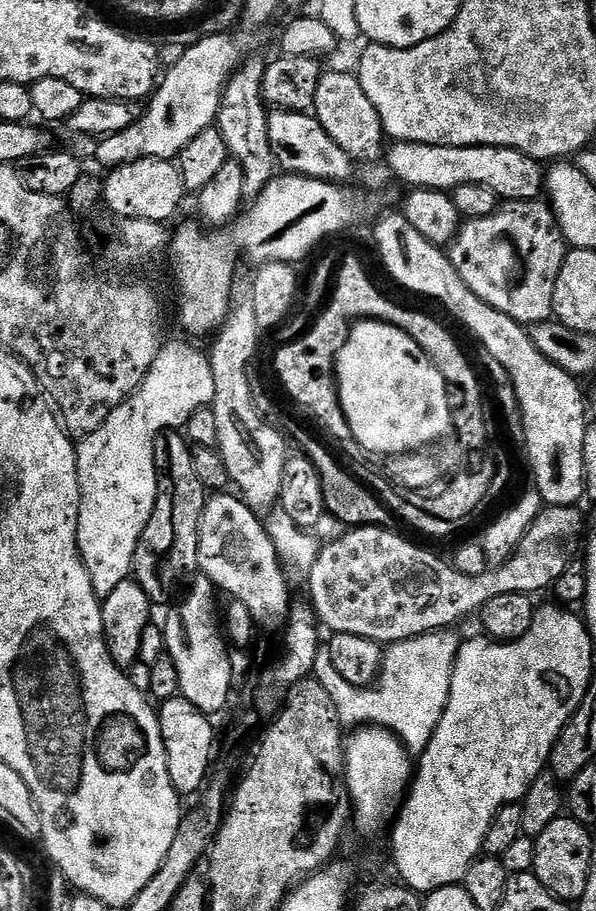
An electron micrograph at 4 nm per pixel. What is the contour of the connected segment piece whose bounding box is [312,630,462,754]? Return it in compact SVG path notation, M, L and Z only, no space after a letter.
M452 630L428 632L425 636L415 636L412 640L391 645L385 651L379 680L367 688L350 686L350 682L334 670L328 647L322 646L316 652L312 667L314 678L322 682L326 694L330 694L330 702L334 702L341 725L386 728L403 742L409 753L419 754L430 738L434 738L434 730L448 705L452 671L462 643L461 637L454 633Z

